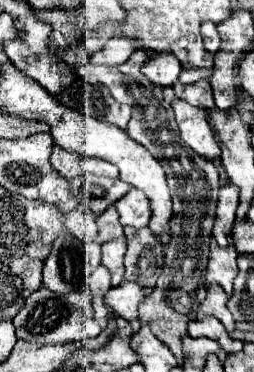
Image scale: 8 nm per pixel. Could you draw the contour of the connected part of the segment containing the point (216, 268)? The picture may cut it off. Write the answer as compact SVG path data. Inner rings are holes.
M230 238L226 248L218 246L216 242L210 244L206 282L216 282L216 284L220 284L228 296L232 294L232 288L234 288L232 284L234 284L234 278L238 276L236 256L238 256L238 252L236 252L232 238Z

